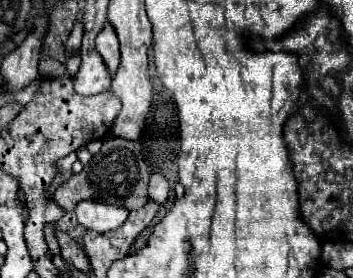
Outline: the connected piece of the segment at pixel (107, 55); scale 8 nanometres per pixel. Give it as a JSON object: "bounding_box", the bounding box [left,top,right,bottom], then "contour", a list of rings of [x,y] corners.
{"bounding_box":[95,22,119,72],"contour":[[[105,22],[103,30],[95,38],[95,44],[97,44],[97,52],[103,56],[109,70],[115,72],[119,66],[119,40],[111,22]]]}

